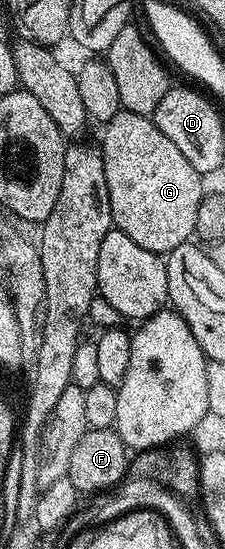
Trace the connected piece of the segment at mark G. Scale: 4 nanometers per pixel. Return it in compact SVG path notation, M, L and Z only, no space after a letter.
M119 110L112 120L102 127L102 146L100 153L104 164L104 176L108 180L108 200L113 225L124 231L140 248L148 248L148 252L163 256L172 253L180 244L191 241L195 237L196 208L200 208L200 200L204 197L202 190L203 175L198 173L188 160L184 160L184 152L160 132L153 117L134 114L131 110Z

